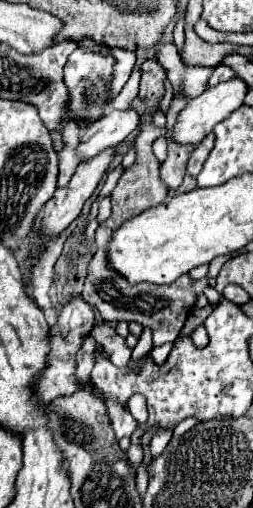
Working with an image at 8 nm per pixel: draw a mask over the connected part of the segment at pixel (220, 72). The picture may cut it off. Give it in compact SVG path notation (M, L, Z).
M217 64L213 76L209 78L209 86L215 86L215 84L219 84L219 82L223 82L223 80L229 80L229 78L235 78L235 76L237 76L237 74L235 74L229 66L225 66L225 64Z

